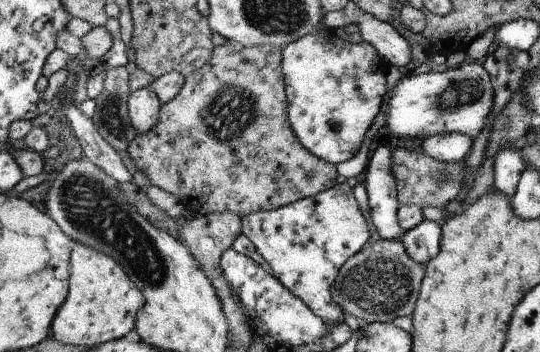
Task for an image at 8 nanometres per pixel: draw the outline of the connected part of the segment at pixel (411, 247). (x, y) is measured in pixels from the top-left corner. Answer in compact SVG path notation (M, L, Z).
M424 218L412 230L404 233L400 240L409 256L426 267L441 253L441 223Z

